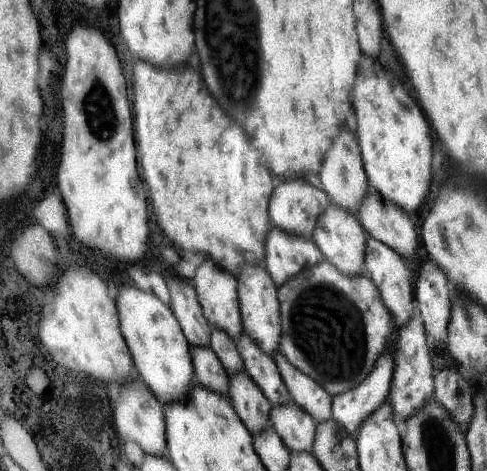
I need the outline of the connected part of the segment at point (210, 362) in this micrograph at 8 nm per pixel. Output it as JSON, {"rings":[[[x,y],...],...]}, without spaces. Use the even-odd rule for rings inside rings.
{"rings":[[[190,346],[195,379],[209,391],[228,397],[229,375],[215,352],[209,348]]]}

